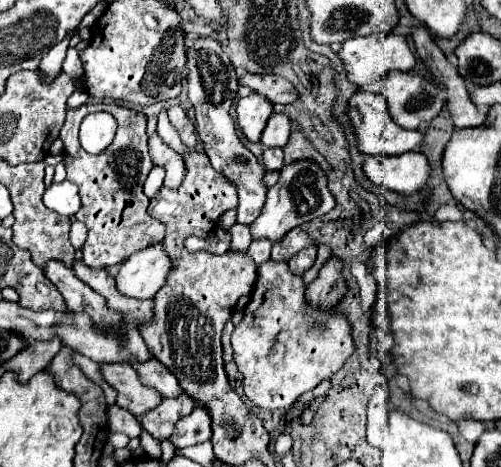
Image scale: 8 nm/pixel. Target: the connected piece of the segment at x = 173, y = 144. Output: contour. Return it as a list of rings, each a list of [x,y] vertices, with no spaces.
[[[161,112],[157,116],[157,133],[162,140],[181,156],[187,151],[187,147],[182,143],[177,131],[171,125],[167,112]]]

